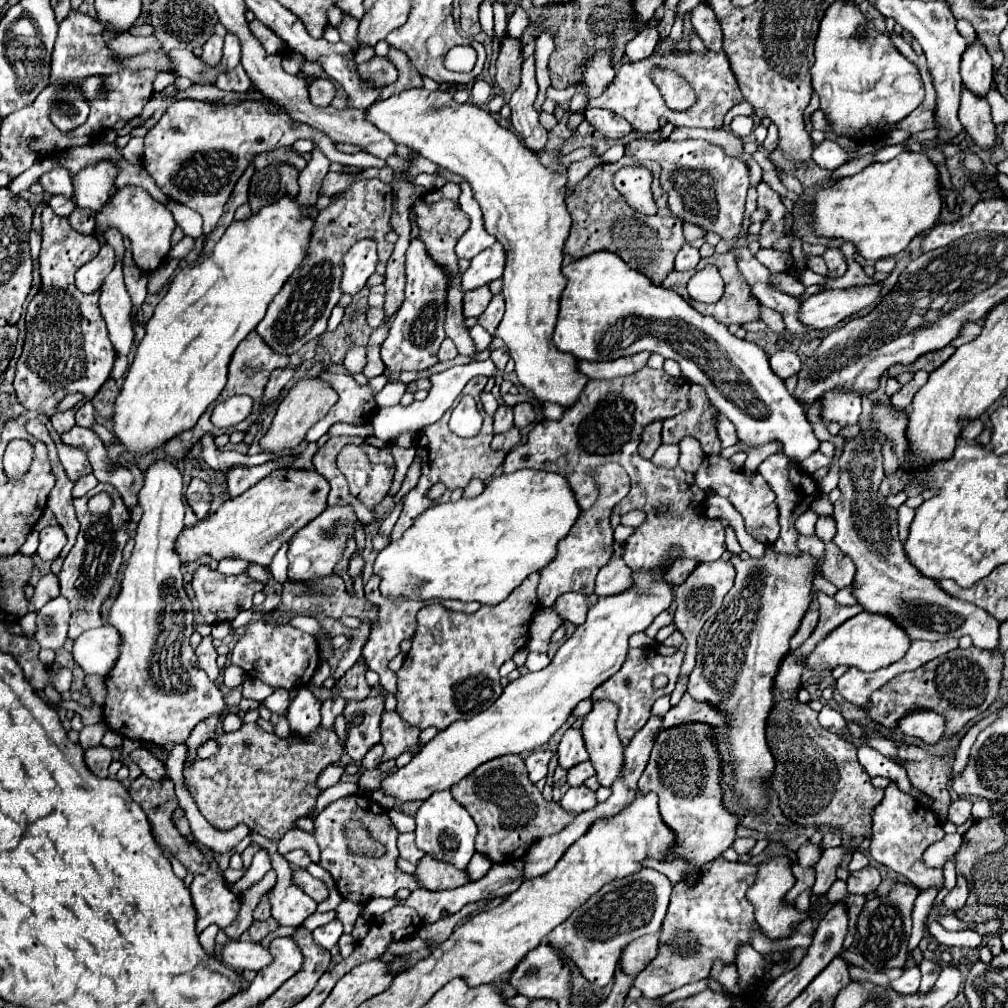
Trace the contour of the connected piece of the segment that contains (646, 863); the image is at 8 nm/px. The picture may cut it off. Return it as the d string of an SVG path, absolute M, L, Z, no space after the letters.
M646 858L642 861L643 867L652 868L664 874L674 886L683 880L686 872L690 869L690 864L682 859L674 859L672 861L658 862L653 858Z

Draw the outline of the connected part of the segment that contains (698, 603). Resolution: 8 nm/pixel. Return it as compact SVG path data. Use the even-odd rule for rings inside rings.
M716 560L716 562L702 562L684 584L680 584L676 588L676 616L674 616L674 624L676 628L682 632L682 636L686 638L686 654L684 654L684 662L682 662L682 674L680 676L688 676L694 670L694 660L696 660L696 638L700 628L704 626L704 622L716 614L722 606L722 600L726 596L726 592L732 588L734 582L734 566L730 562L724 560Z

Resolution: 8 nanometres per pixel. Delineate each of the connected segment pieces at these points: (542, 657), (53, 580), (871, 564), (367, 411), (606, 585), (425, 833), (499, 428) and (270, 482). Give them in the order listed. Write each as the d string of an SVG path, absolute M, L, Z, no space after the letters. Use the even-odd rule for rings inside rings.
M528 652L528 658L526 658L526 668L530 672L536 672L536 670L542 670L550 664L550 658L548 654L538 654L538 652Z
M48 574L44 576L36 588L34 588L34 596L32 596L32 604L40 610L46 602L50 602L52 598L56 598L60 594L60 586L58 586L58 578L56 574Z
M864 428L856 438L844 438L844 452L838 458L838 488L842 496L834 502L832 516L838 528L834 544L856 564L852 596L866 612L892 618L910 640L970 636L976 648L998 650L1000 622L996 622L996 618L974 604L946 594L936 580L918 574L918 570L906 560L898 538L898 510L886 506L884 496L878 492L884 476L880 448L882 442L874 428Z
M324 372L324 374L320 374L320 378L332 384L332 388L338 392L340 400L330 408L330 414L326 414L322 420L318 420L308 430L308 436L306 436L308 442L316 442L336 422L346 422L346 424L368 422L376 412L374 394L380 392L386 384L386 376L376 376L366 386L358 386L350 374Z
M612 556L608 564L598 572L594 593L598 596L620 594L632 586L632 570L624 564L620 556Z
M448 790L434 792L416 812L416 846L430 854L436 860L448 862L458 870L466 870L470 858L474 856L474 838L476 838L476 824L472 816L456 804Z
M500 404L494 414L494 432L506 432L514 426L512 422L512 406Z
M274 470L268 478L262 478L244 494L226 500L216 512L208 514L198 524L184 528L180 538L176 538L180 562L188 564L208 554L214 560L242 558L260 566L268 566L280 546L328 506L328 492L330 484L316 470Z

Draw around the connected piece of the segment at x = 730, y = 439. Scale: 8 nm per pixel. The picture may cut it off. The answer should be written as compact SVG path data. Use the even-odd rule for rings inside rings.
M718 416L718 434L720 434L720 440L722 440L722 448L728 448L734 444L734 426L728 418L724 416Z

